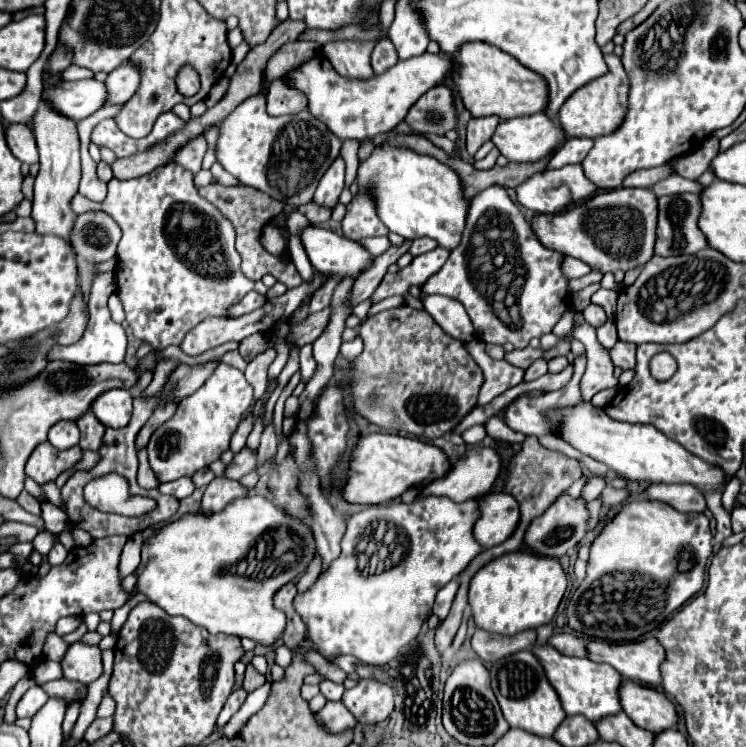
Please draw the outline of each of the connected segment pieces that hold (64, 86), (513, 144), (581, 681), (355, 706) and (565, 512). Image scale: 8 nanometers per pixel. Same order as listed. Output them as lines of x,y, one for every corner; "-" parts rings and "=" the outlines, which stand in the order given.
90,78
80,82
62,82
58,84
58,88
44,90
42,96
46,96
46,100
50,100
50,104
58,108
58,112
78,122
100,110
106,104
108,92
104,82
=
540,112
500,120
492,142
510,162
536,162
564,144
566,134
=
550,644
534,646
532,652
534,652
534,656
538,656
538,662
542,664
546,678
548,678
550,686
556,690
566,714
582,714
590,722
596,722
608,714
616,714
622,710
620,700
618,700
620,676
608,664
596,664
588,658
564,656
556,648
552,648
=
362,678
354,688
344,692
342,704
360,724
378,724
394,710
394,690
374,678
=
562,494
558,496
558,500
554,500
554,504
538,518
534,518
528,524
526,536
524,536
524,544
540,556
550,556
550,558
560,558
566,554
566,550
574,548
580,544
580,540
586,536
588,530
588,510
586,510
586,500
580,498
572,498
570,494

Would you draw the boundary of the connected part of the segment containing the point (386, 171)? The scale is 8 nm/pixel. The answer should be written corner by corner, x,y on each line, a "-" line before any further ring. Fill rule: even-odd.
384,144
366,160
358,162
356,180
358,192
374,198
378,218
390,232
408,240
428,236
448,250
458,246
470,202
462,194
462,184
456,172
434,156
424,156
404,146
396,148

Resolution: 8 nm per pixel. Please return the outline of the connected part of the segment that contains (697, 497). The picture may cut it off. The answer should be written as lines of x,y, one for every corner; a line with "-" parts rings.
652,484
646,490
646,498
666,502
678,512
686,512
686,514
706,510
706,500
702,492
690,488
690,484

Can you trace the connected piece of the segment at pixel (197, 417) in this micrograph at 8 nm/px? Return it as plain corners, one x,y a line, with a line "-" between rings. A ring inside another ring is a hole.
220,362
216,372
194,394
180,400
176,414
152,434
148,458
156,478
160,482
172,482
180,476
192,476
196,470
218,460
220,454
228,450
240,416
250,406
252,398
252,386
246,382
244,372

